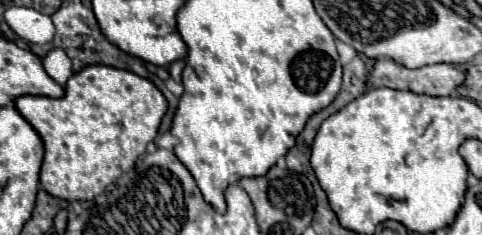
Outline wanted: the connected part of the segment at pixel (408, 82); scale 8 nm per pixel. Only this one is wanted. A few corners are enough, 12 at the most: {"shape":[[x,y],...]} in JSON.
{"shape":[[381,57],[375,87],[455,95],[465,73],[455,65],[407,69]]}

